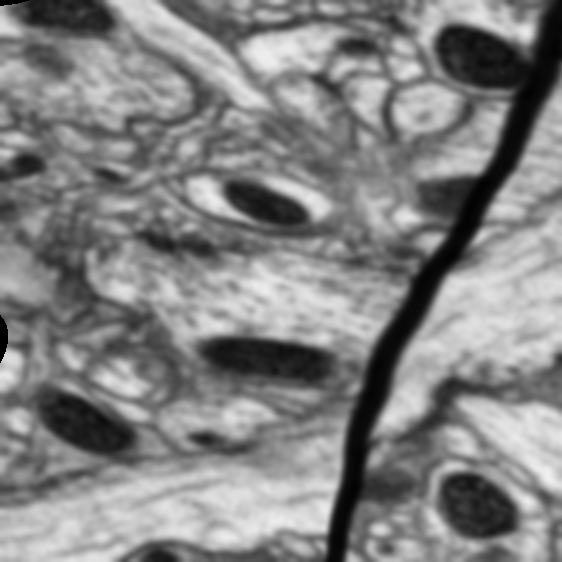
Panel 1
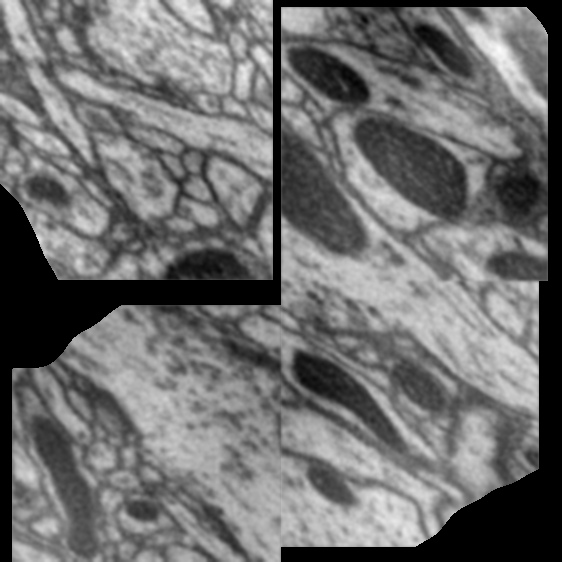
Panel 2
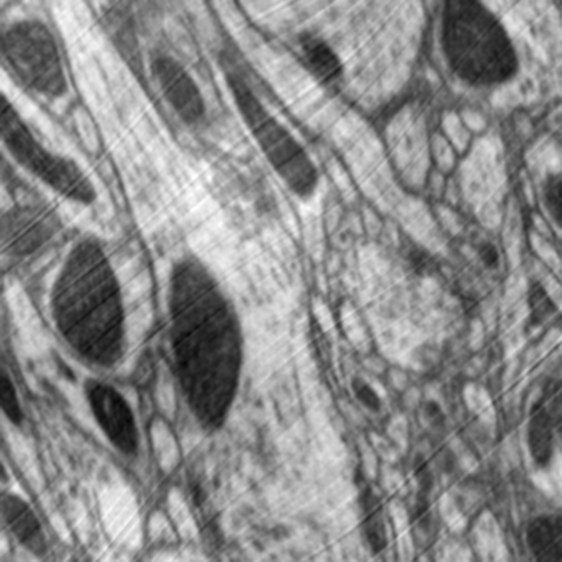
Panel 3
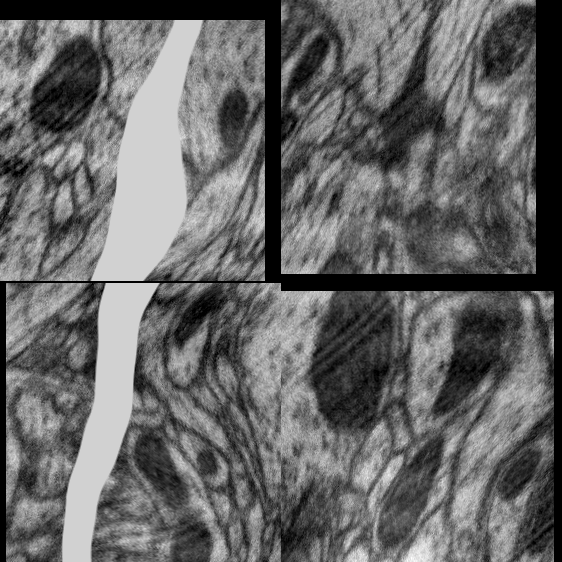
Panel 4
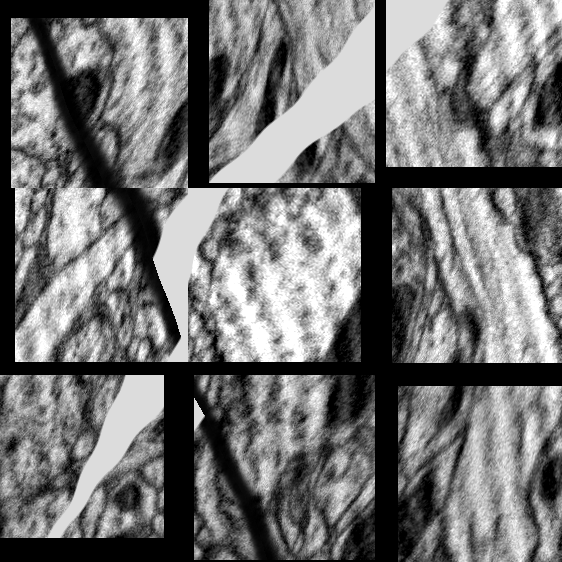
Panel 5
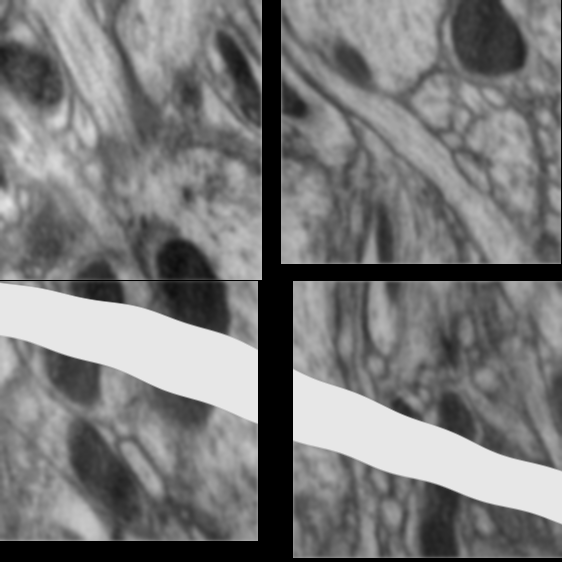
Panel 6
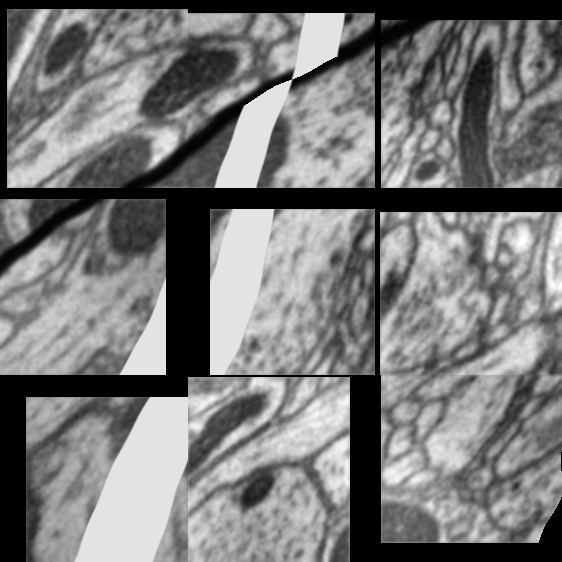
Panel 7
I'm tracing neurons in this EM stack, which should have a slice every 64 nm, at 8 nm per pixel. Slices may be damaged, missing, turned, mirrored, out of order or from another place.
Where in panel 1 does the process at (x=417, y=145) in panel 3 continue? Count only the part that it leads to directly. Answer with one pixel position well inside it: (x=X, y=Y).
(x=428, y=102)

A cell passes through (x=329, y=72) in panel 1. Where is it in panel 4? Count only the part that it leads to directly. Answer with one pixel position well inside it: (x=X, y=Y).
(x=63, y=208)

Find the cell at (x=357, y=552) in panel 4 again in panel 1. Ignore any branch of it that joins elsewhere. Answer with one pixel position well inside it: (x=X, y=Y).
(x=0, y=368)

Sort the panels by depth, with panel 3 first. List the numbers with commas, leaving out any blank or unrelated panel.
3, 2, 7, 6, 4, 5, 1

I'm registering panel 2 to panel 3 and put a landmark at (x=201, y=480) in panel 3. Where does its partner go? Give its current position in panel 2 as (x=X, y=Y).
(x=270, y=372)

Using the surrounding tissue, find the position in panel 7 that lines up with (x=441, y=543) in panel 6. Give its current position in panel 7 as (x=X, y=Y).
(x=481, y=100)

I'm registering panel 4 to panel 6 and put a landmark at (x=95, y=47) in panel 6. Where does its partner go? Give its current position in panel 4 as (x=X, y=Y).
(x=449, y=17)

